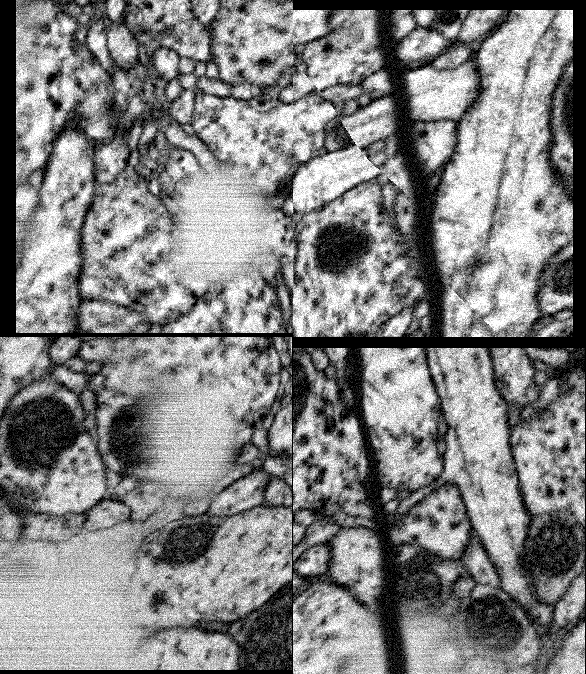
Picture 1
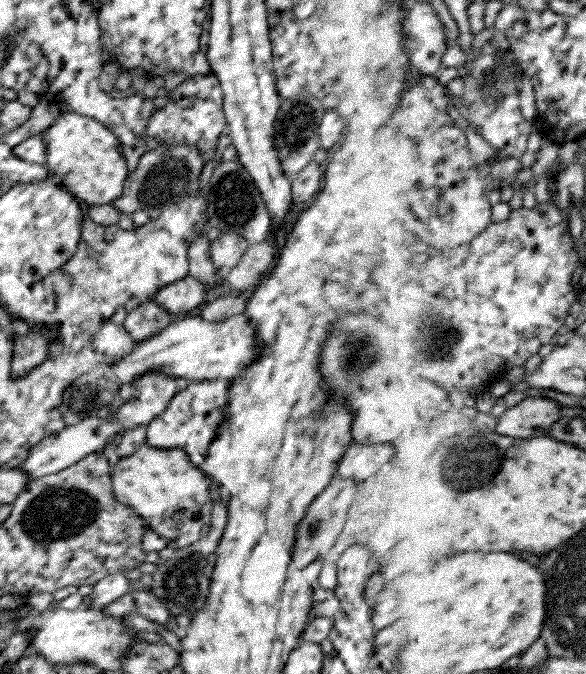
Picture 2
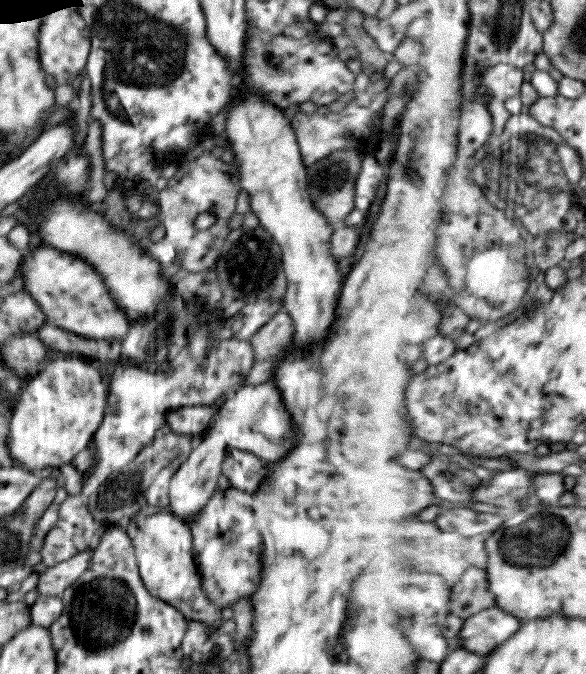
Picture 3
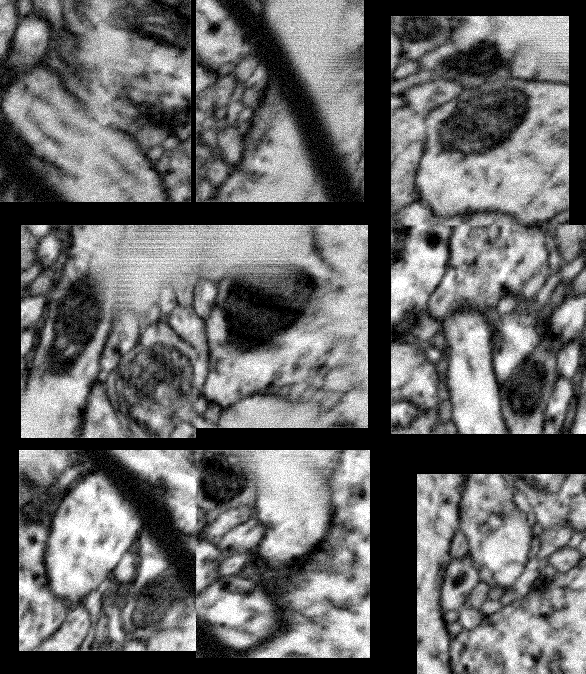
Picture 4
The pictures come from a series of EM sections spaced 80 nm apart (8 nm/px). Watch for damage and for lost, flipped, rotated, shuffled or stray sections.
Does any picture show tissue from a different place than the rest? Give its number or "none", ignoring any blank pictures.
none

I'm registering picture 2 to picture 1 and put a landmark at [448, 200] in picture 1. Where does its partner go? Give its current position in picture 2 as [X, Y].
[213, 461]

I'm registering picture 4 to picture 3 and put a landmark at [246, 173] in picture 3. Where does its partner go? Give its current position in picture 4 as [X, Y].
[447, 372]

